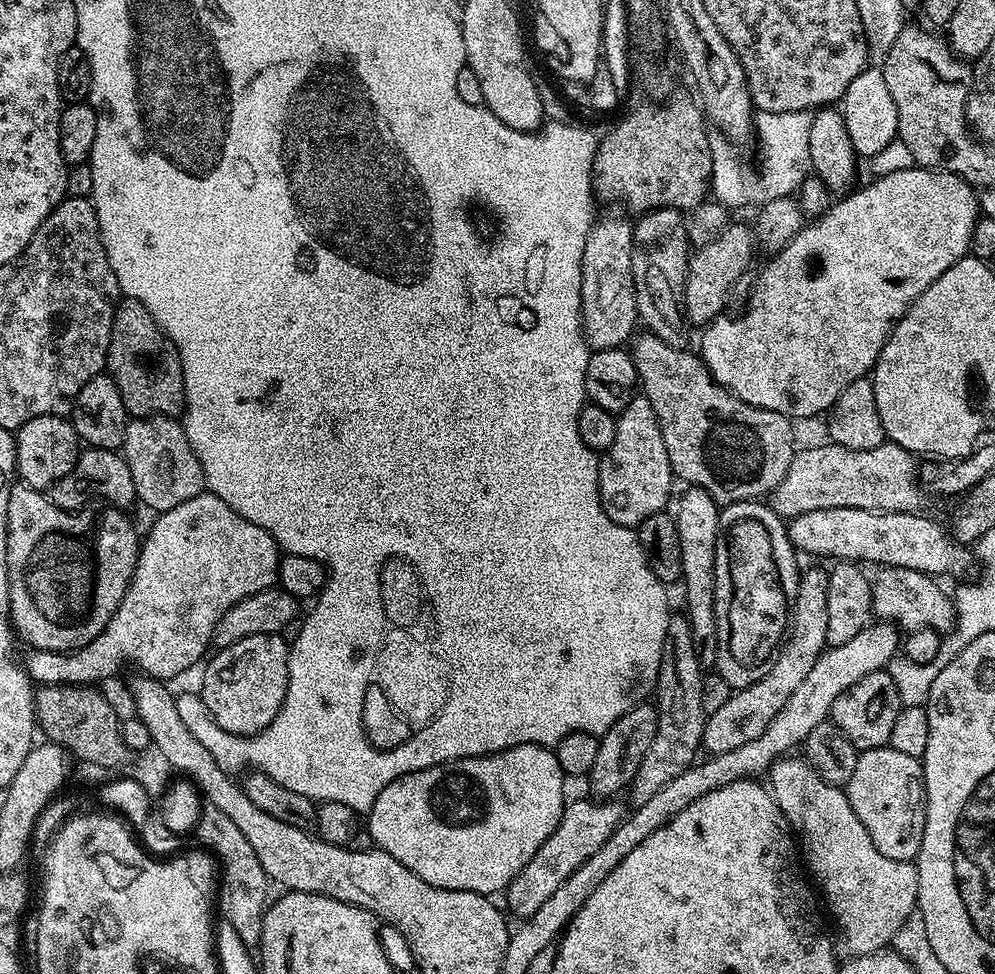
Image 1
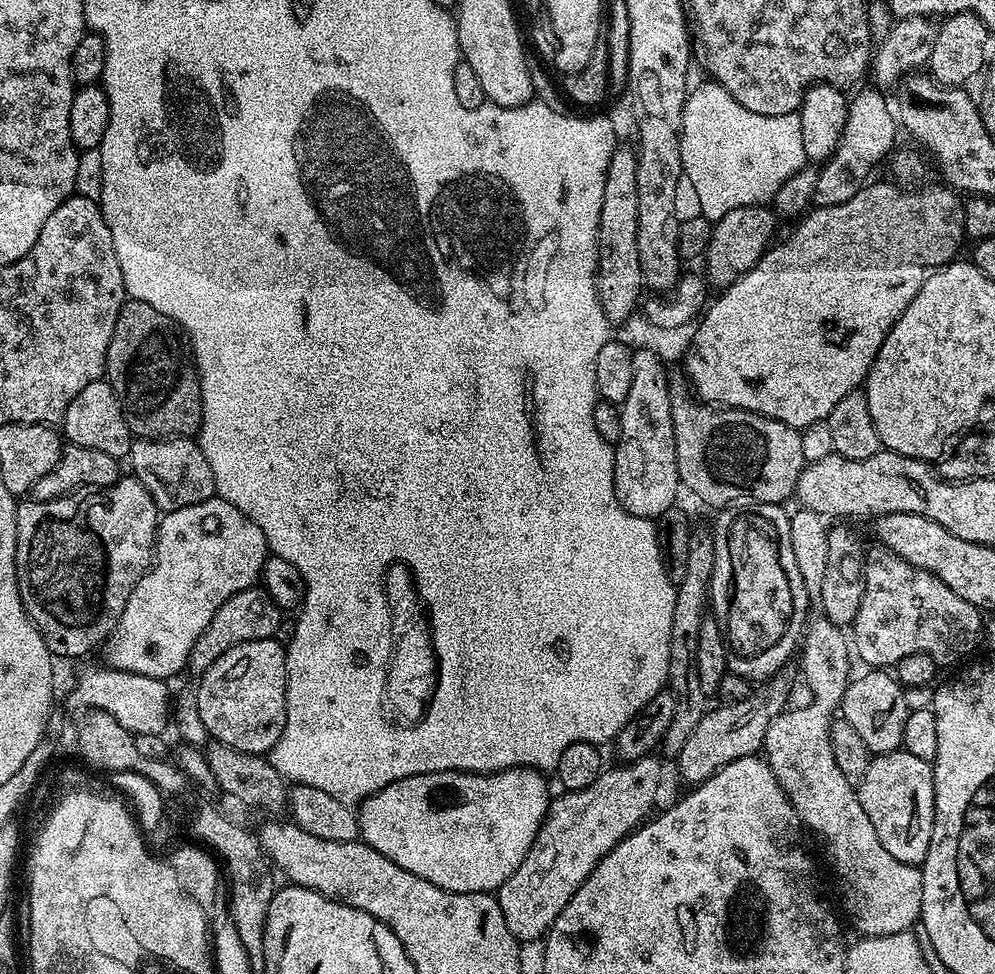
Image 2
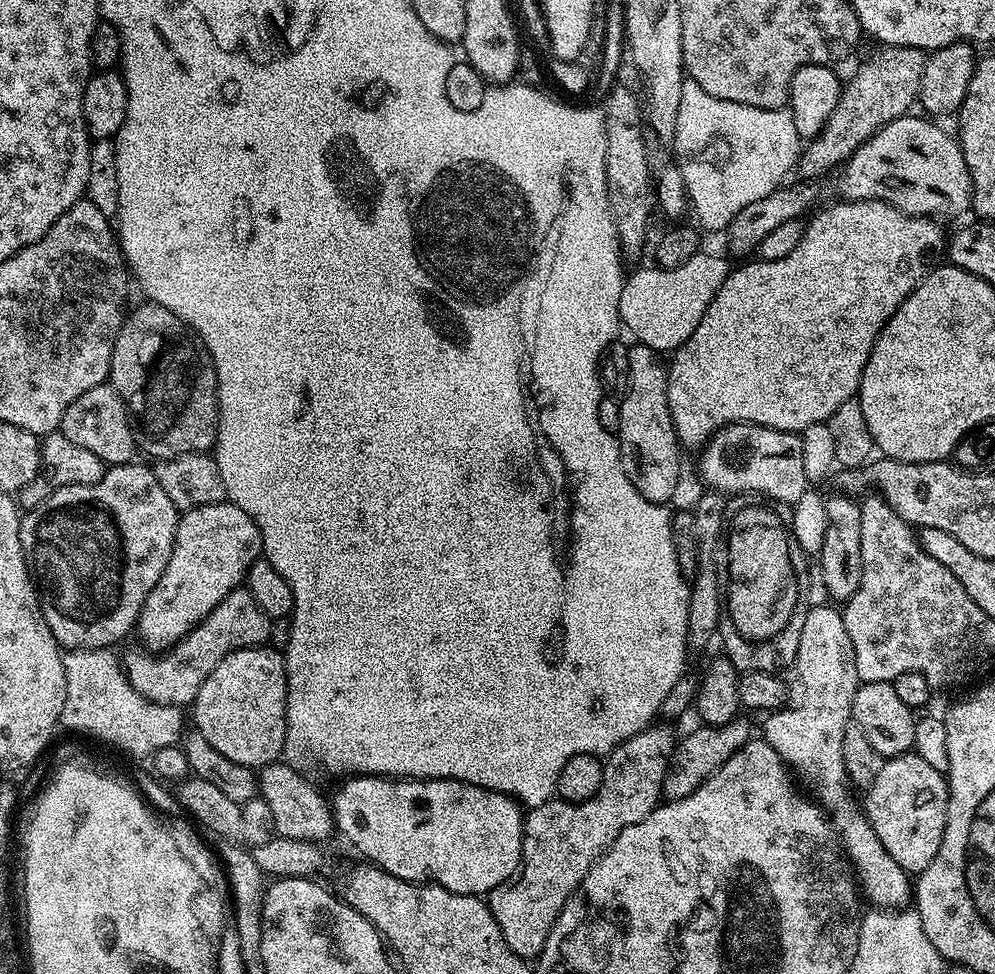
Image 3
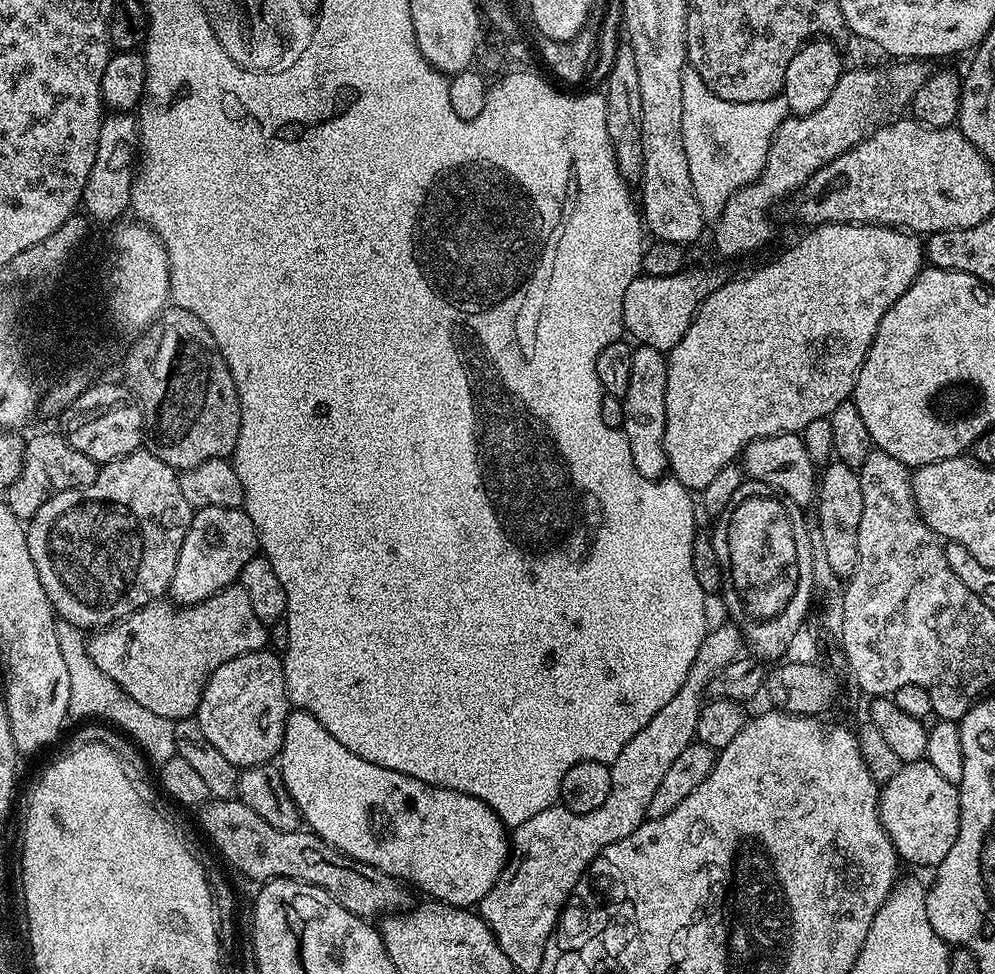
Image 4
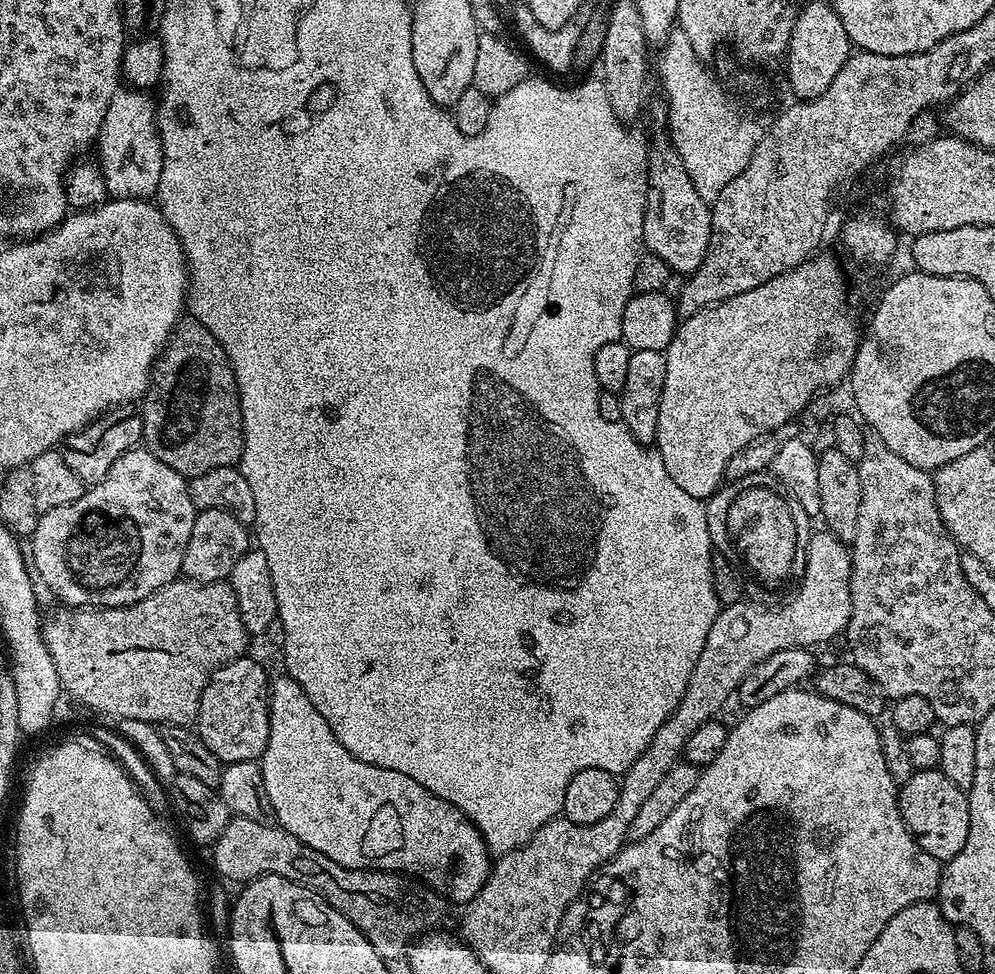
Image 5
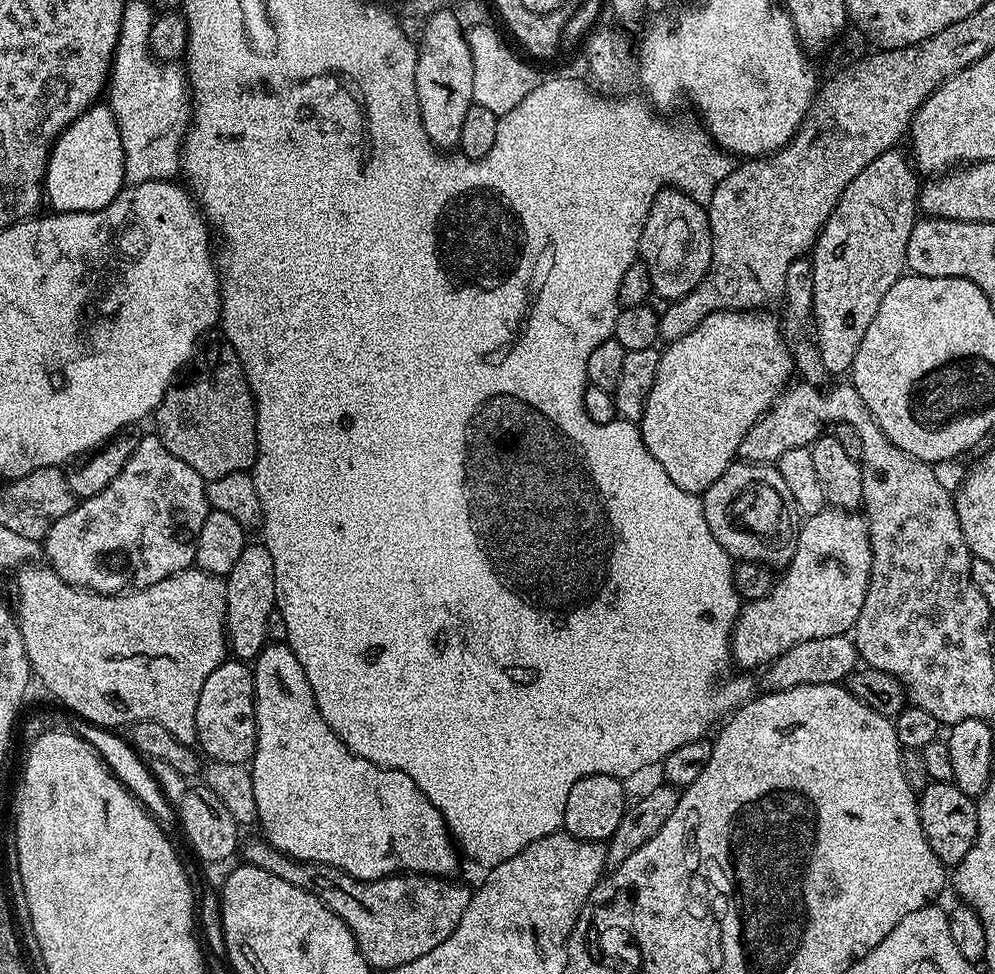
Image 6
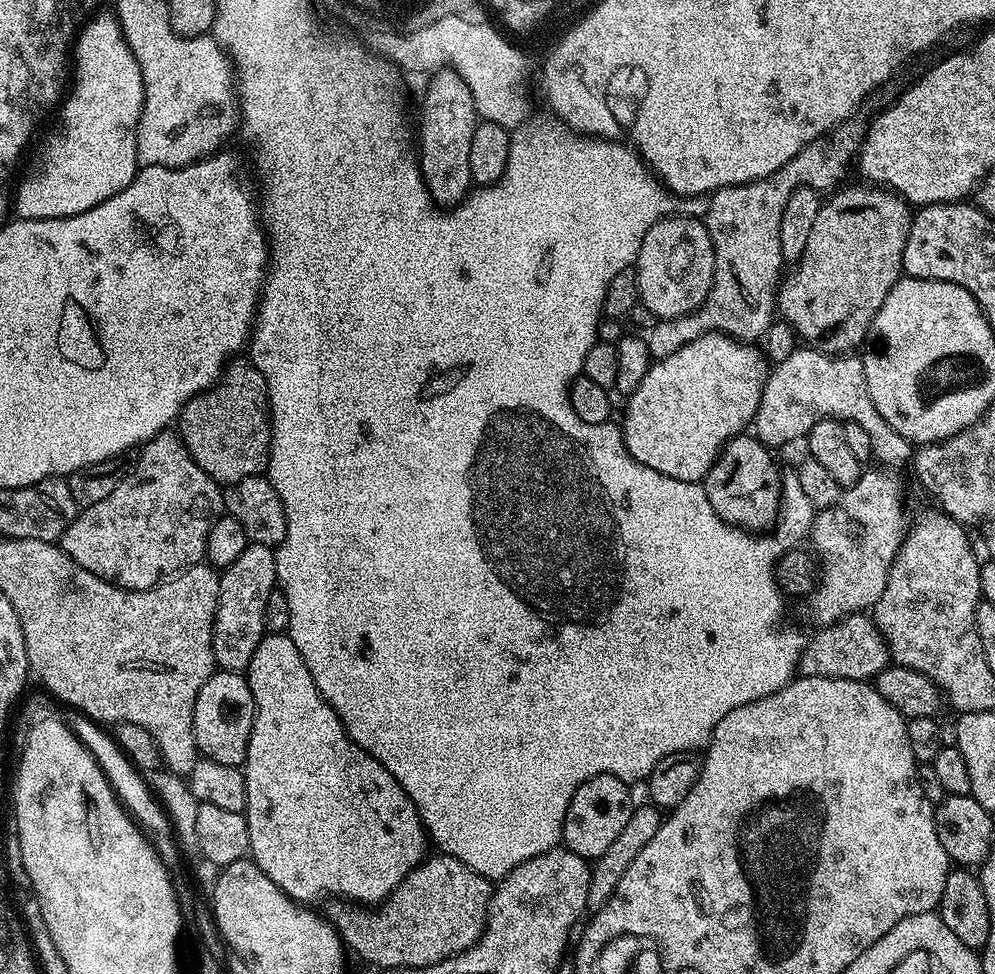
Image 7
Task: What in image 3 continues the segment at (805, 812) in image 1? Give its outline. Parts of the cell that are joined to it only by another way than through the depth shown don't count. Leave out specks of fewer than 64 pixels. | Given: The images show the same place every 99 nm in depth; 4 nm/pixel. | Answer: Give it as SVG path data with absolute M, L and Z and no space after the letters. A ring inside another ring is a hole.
M816 604L809 607L802 624L794 671L800 678L806 698L792 710L781 708L771 711L765 717L762 738L773 746L802 784L814 786L815 799L823 807L829 808L833 828L853 866L865 899L882 910L899 909L912 896L909 873L886 853L886 848L878 841L863 811L849 801L851 791L842 759L842 738L851 723L854 694L862 681L858 678L857 659L854 658L850 634L846 631L844 615L837 607L834 609Z

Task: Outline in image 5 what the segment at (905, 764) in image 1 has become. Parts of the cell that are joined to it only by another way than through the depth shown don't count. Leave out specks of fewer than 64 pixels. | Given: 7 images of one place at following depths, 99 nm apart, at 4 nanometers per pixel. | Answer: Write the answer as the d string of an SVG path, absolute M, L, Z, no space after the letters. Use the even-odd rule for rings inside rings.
M921 768L913 771L911 778L899 789L900 813L913 838L926 854L941 862L953 860L966 846L970 834L970 810L965 789L954 786L946 774L936 768Z

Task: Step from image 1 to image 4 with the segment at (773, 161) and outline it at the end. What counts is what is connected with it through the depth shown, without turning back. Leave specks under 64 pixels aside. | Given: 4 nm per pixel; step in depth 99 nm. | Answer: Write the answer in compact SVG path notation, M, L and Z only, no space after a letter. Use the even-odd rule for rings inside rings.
M686 70L682 74L682 106L684 107L684 145L690 162L690 174L698 182L700 208L709 221L720 219L726 202L738 191L760 177L766 166L766 156L772 145L774 134L780 123L788 119L788 103L784 95L770 98L766 102L726 102L718 98L702 82L697 72Z

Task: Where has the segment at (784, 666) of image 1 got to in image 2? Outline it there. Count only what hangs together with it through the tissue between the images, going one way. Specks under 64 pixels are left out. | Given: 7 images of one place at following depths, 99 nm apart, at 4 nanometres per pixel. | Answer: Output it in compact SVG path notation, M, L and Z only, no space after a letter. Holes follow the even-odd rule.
M780 678L769 679L760 687L752 690L740 701L721 703L720 708L714 709L713 712L712 709L705 711L698 726L694 726L690 738L686 738L686 746L682 746L679 756L674 760L681 778L688 786L698 785L710 779L730 762L757 755L763 749L771 720L783 712L788 704L788 688ZM764 686L765 688L760 688Z

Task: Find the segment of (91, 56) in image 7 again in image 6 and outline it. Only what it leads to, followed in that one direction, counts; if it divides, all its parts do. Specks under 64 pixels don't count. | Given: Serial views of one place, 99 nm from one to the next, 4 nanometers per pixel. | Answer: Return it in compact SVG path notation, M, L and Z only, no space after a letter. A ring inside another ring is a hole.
M97 102L56 139L49 151L48 169L44 175L47 207L52 207L49 209L53 213L102 210L114 202L125 184L118 122L107 103Z

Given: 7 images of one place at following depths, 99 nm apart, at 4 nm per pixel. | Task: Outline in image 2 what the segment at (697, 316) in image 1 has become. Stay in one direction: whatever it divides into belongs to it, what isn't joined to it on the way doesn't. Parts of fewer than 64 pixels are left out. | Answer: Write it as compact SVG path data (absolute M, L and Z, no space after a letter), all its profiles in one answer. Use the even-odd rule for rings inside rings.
M768 204L754 206L738 206L738 210L730 210L712 225L712 237L706 253L708 272L706 280L716 290L723 290L732 285L742 274L746 274L764 257L773 243L772 235L776 232L778 216Z

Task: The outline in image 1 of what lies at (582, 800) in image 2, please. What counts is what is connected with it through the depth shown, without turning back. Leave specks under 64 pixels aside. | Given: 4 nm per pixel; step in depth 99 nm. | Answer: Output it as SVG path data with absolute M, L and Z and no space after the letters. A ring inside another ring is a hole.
M587 799L576 800L573 804L572 801L565 803L554 834L550 834L550 838L546 838L546 842L538 846L534 858L530 858L523 870L508 883L506 897L508 896L509 913L512 911L517 918L527 918L537 913L542 904L550 898L550 894L587 862L624 820L626 809L619 804L619 799Z

